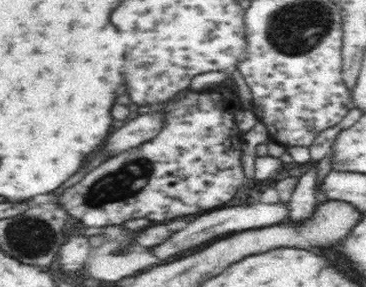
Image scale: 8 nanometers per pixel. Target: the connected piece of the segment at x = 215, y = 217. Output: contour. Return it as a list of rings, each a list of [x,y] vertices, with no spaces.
[[[257,203],[257,205],[249,204],[247,207],[245,205],[235,205],[235,207],[221,207],[221,209],[215,208],[215,211],[209,211],[205,215],[200,215],[188,223],[185,229],[177,231],[171,235],[171,239],[167,243],[161,243],[159,247],[153,249],[153,253],[161,259],[167,259],[175,253],[181,253],[185,249],[191,249],[195,245],[201,245],[209,239],[215,239],[219,235],[225,234],[237,234],[237,231],[247,232],[251,229],[261,229],[261,227],[271,227],[275,223],[281,223],[283,219],[287,219],[287,211],[289,207],[285,203]]]

